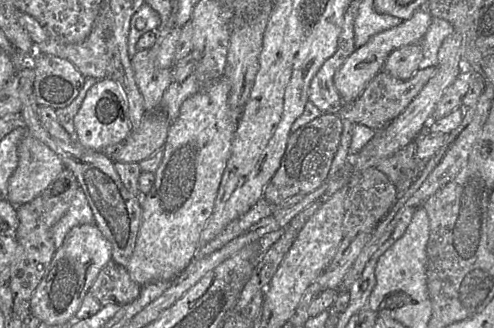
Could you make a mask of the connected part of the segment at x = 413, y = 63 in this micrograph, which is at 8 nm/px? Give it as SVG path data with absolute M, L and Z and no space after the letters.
M415 42L391 52L382 70L397 79L407 80L419 70L422 58L421 44L420 42Z

